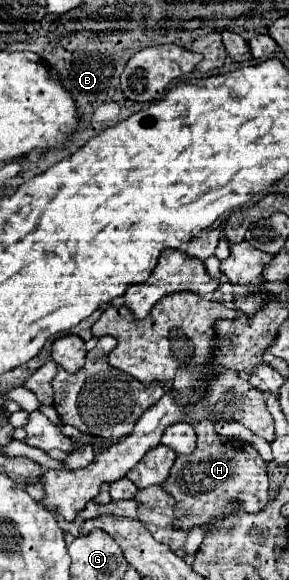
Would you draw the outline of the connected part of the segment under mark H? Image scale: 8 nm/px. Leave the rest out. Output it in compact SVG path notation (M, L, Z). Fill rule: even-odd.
M212 419L198 421L194 429L198 435L196 449L190 455L176 457L170 469L170 477L162 485L162 489L176 501L176 523L172 527L190 531L194 527L228 517L232 513L232 503L238 503L238 509L246 513L260 511L268 503L268 473L266 463L262 461L254 445L242 439L220 437L214 429Z

